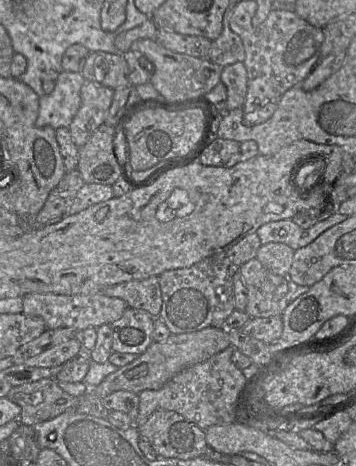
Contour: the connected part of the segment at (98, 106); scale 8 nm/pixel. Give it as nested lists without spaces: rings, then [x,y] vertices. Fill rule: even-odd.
[[[85,80],[80,90],[80,107],[68,129],[77,147],[86,143],[93,132],[104,124],[114,90]]]

